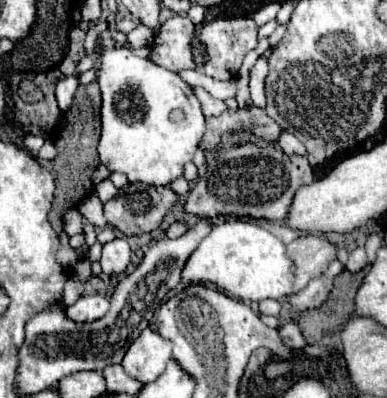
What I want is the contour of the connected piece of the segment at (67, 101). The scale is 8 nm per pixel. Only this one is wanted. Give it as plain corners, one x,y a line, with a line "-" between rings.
69,75
69,77
65,77
65,79
61,79
61,81
57,83
55,97
57,97
57,105
59,105
61,113
67,113
67,111
69,111
77,87
79,87
79,81
77,81
75,75

